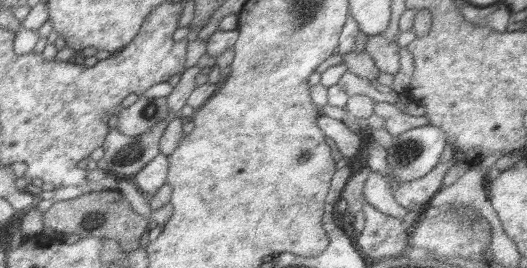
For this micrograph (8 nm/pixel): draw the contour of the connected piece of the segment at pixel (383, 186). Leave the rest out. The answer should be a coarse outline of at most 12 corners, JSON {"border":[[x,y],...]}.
{"border":[[367,174],[363,196],[383,214],[403,220],[411,210],[397,204],[383,174]]}

